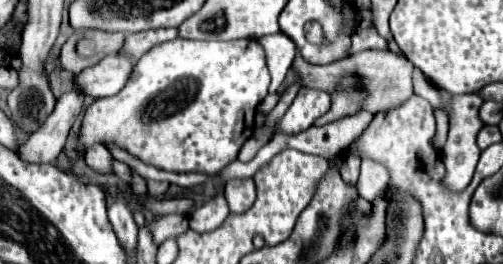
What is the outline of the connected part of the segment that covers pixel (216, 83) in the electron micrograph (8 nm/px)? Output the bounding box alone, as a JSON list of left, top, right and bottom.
[77,38,271,176]

